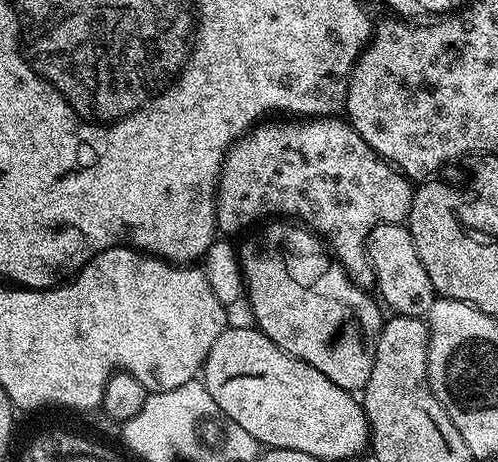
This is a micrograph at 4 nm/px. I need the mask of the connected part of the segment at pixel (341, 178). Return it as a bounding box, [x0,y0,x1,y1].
[215,116,412,290]

